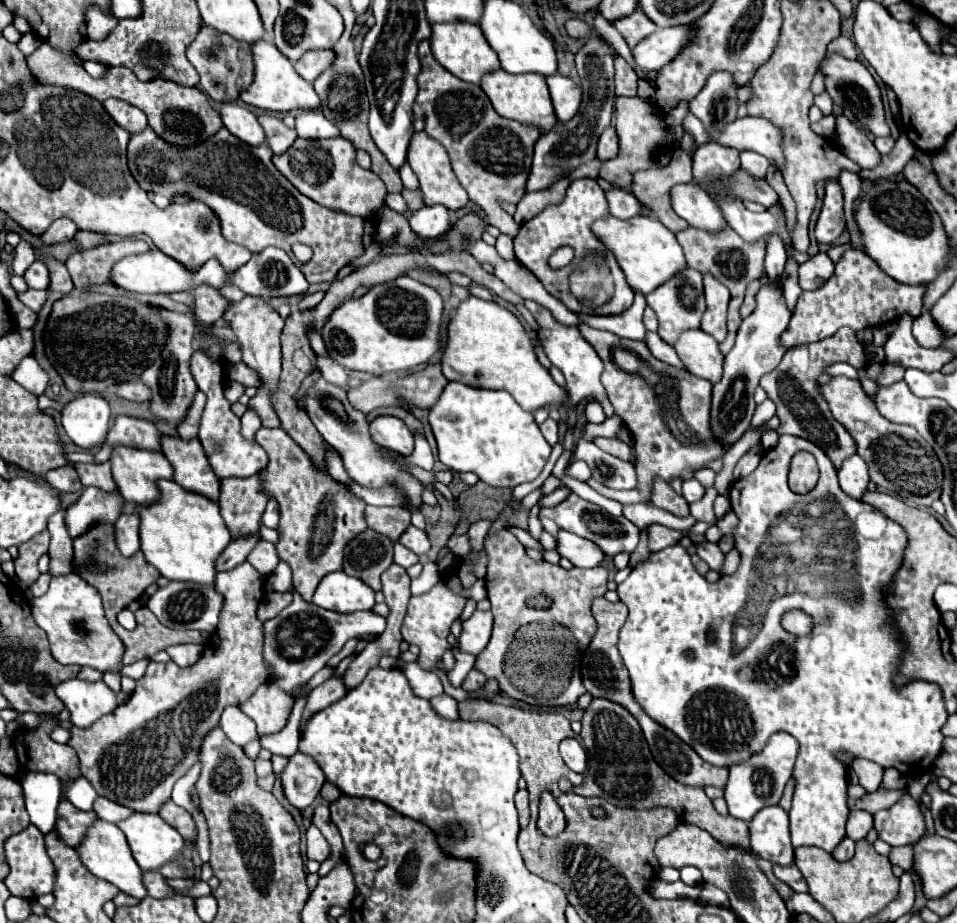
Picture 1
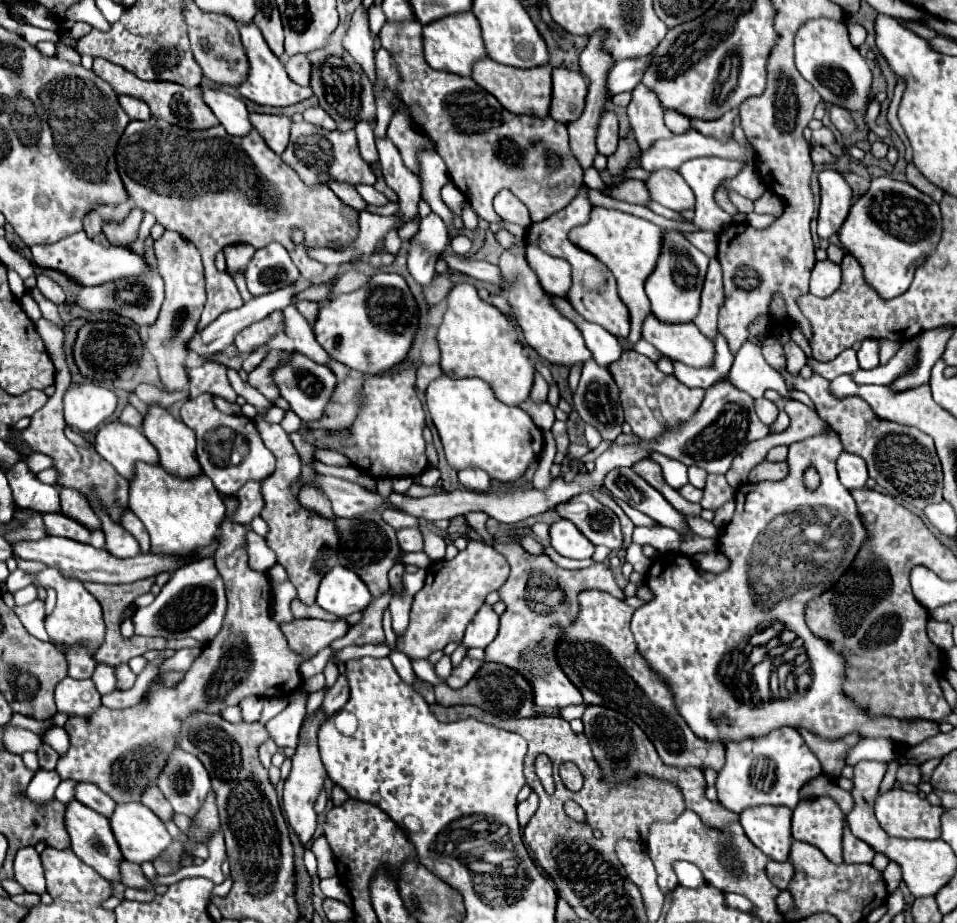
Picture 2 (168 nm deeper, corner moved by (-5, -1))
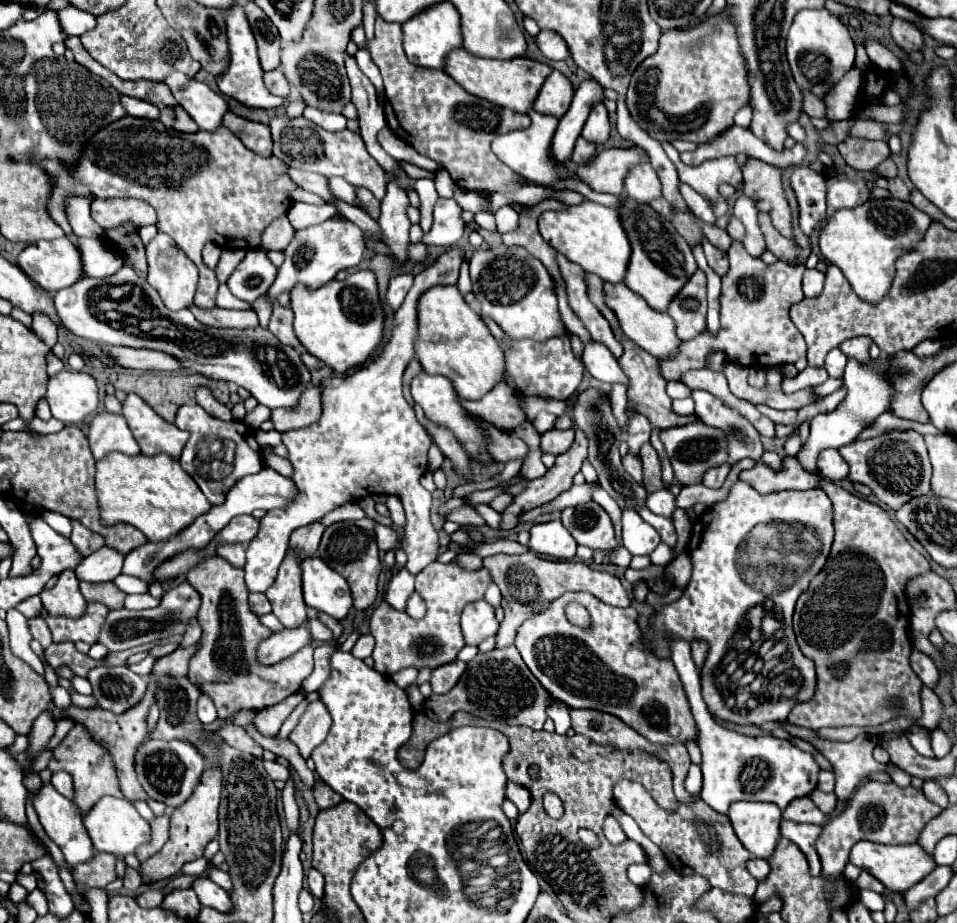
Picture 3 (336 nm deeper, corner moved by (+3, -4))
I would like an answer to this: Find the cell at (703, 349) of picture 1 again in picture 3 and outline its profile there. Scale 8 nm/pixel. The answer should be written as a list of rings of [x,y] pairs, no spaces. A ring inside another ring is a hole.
[[[605,283],[605,299],[607,299],[607,305],[615,311],[623,333],[631,341],[635,341],[641,349],[645,349],[647,353],[651,353],[659,361],[673,359],[675,355],[679,355],[683,341],[677,337],[675,321],[667,313],[651,311],[651,307],[647,307],[647,303],[643,303],[643,299],[639,299],[639,295],[635,295],[625,283],[617,283],[617,285]]]

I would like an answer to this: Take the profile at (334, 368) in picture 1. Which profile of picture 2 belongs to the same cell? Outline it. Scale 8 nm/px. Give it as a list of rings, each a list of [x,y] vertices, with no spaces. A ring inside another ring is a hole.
[[[287,306],[283,310],[283,324],[285,324],[285,334],[295,342],[297,352],[303,352],[317,364],[327,364],[329,354],[317,344],[311,324],[297,312],[295,306]]]

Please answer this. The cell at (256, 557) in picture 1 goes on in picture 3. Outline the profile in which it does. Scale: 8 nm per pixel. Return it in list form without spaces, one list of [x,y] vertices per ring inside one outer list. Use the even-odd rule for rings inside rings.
[[[233,543],[233,545],[219,545],[217,547],[217,555],[219,557],[223,557],[223,559],[227,559],[231,565],[235,565],[235,567],[245,567],[245,563],[247,563],[247,559],[245,559],[245,547],[243,547],[243,543]]]

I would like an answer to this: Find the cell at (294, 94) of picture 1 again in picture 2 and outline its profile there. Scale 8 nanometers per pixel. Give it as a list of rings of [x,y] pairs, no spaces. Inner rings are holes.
[[[247,24],[247,26],[241,26],[239,28],[241,32],[241,42],[245,46],[245,52],[247,52],[247,58],[249,58],[249,74],[247,74],[247,80],[243,84],[237,86],[239,94],[247,100],[253,100],[257,104],[265,104],[265,106],[291,106],[291,104],[297,104],[309,96],[313,96],[311,88],[303,88],[303,86],[297,86],[289,80],[281,60],[269,50],[267,42],[263,40],[259,28],[255,28],[255,24]]]

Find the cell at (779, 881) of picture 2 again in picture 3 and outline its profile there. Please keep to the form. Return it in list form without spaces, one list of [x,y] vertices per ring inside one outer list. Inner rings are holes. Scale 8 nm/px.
[[[757,857],[747,863],[747,869],[749,869],[749,873],[751,873],[757,881],[763,881],[763,879],[769,875],[769,871],[771,871],[769,863],[767,863],[765,859],[757,859]]]

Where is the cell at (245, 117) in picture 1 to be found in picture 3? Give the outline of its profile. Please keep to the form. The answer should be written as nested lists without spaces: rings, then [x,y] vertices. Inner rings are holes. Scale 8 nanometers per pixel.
[[[175,73],[165,79],[165,85],[171,87],[179,105],[185,107],[201,129],[217,131],[223,125],[223,115],[229,111],[229,105],[223,95],[215,93],[207,83]]]

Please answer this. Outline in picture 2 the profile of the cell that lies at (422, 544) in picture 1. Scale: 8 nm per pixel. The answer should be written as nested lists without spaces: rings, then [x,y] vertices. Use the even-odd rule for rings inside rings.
[[[401,528],[397,532],[397,540],[403,552],[419,552],[423,550],[423,536],[419,528]]]

